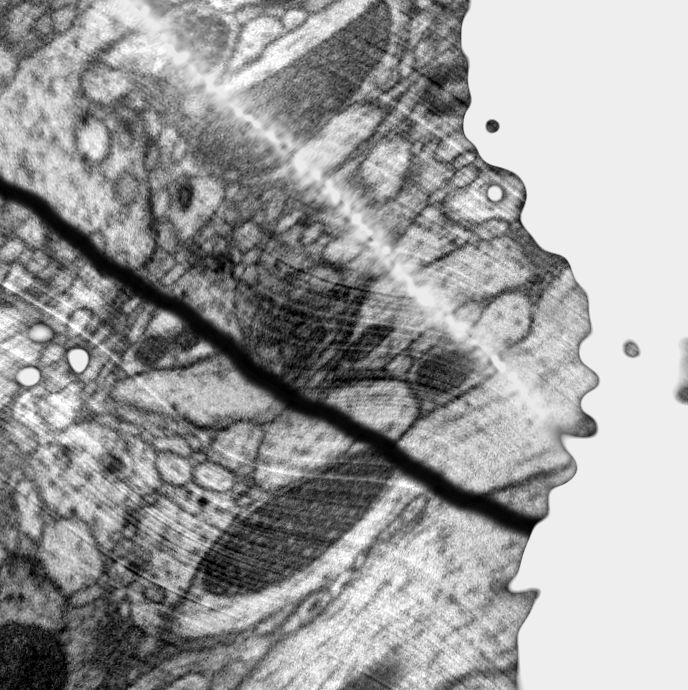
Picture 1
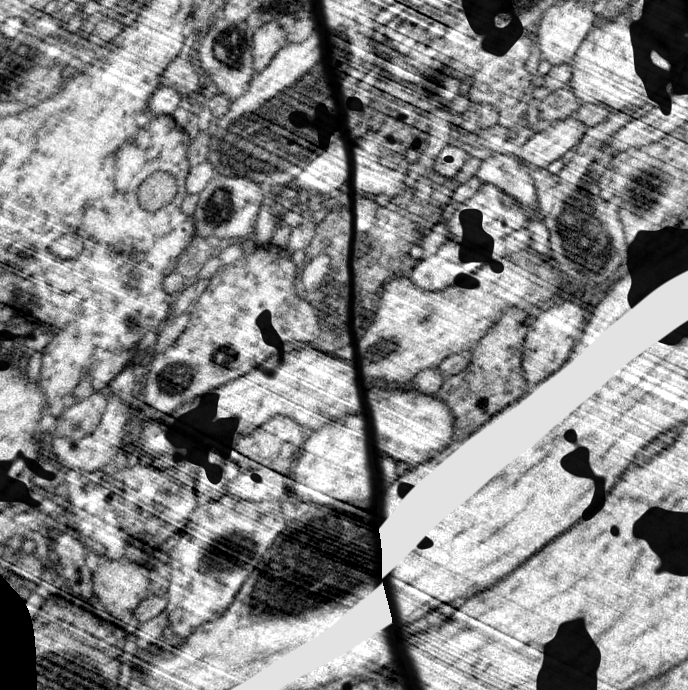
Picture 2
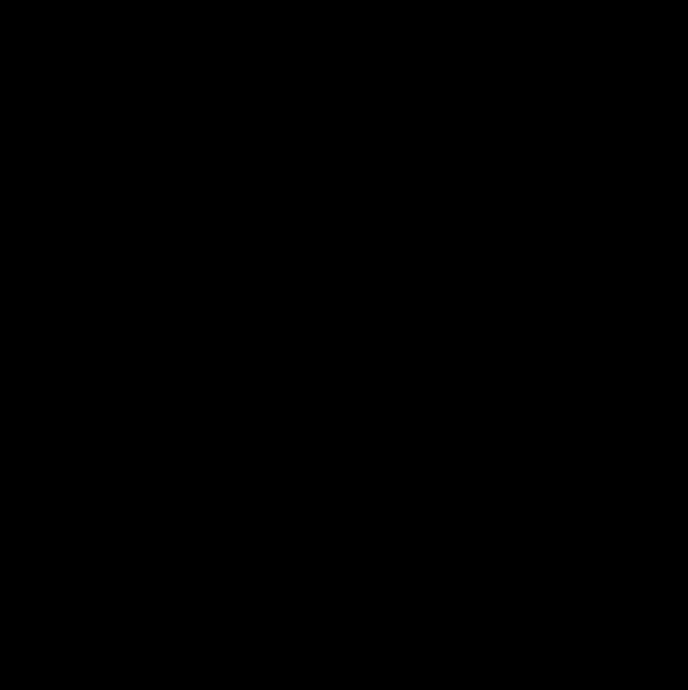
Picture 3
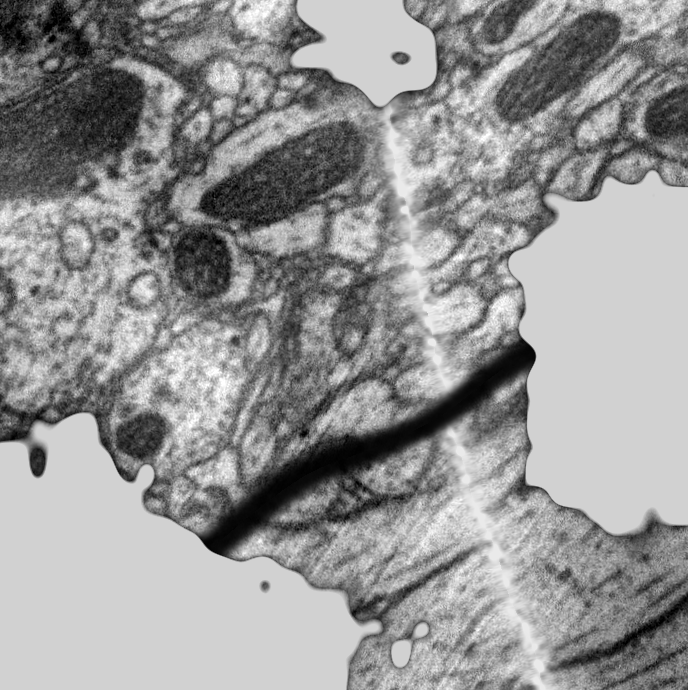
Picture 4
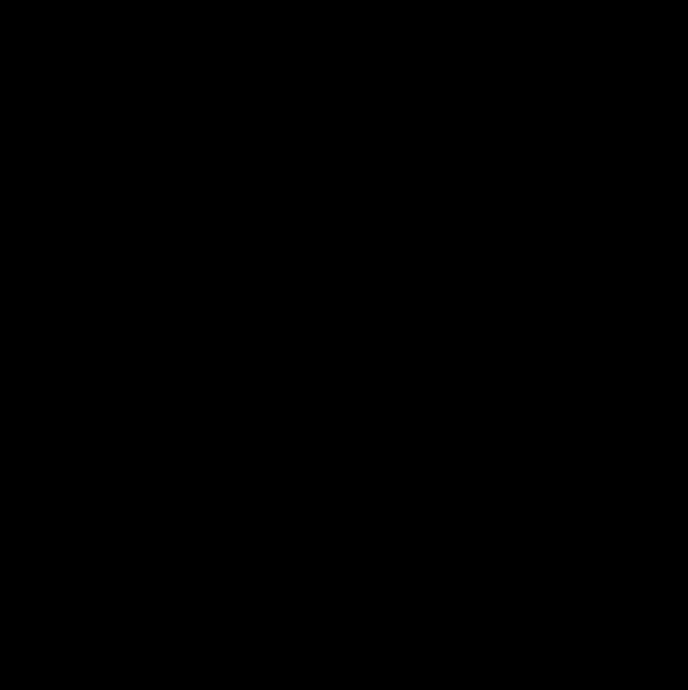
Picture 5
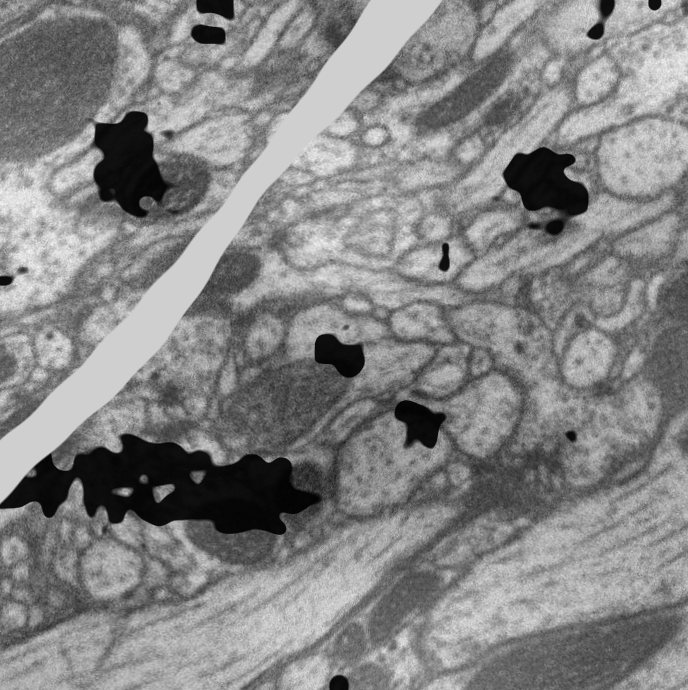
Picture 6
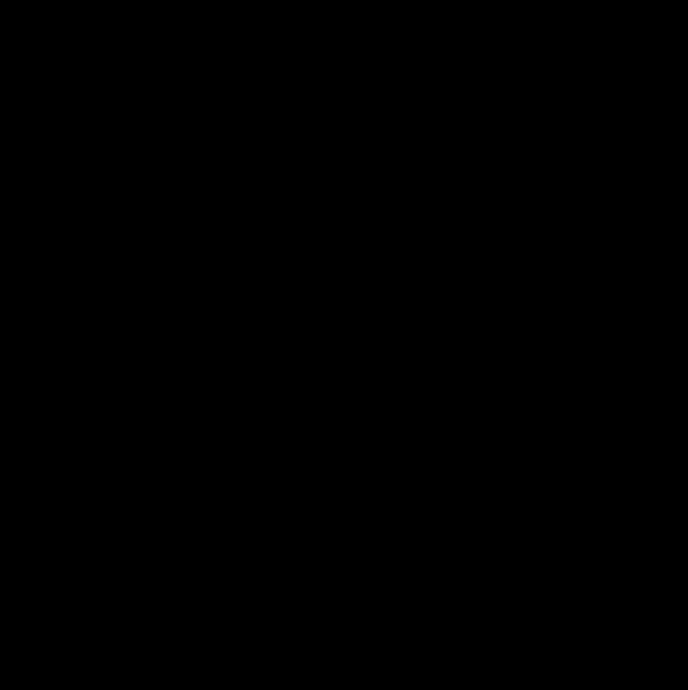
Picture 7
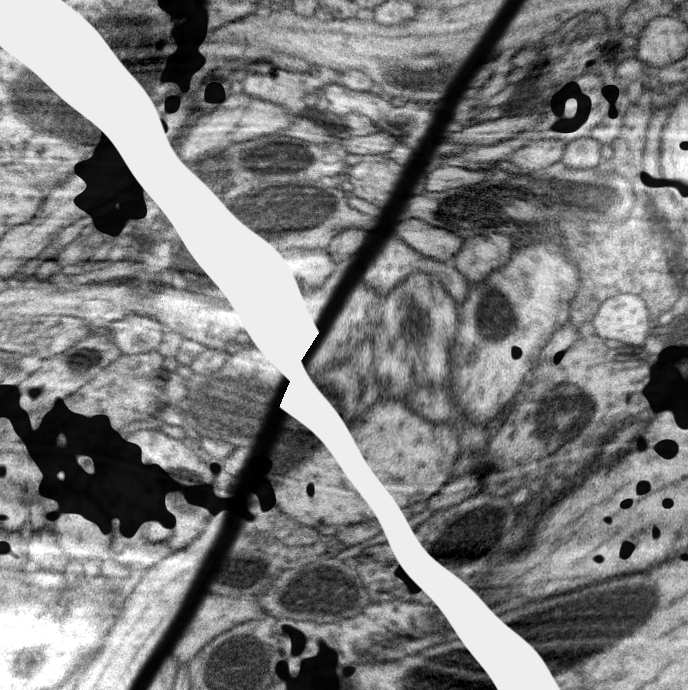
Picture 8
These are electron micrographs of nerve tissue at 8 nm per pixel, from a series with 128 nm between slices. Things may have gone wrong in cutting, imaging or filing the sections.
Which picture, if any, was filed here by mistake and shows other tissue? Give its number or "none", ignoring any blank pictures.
none

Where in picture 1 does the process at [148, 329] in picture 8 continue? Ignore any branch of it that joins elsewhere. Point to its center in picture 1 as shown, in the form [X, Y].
[62, 410]

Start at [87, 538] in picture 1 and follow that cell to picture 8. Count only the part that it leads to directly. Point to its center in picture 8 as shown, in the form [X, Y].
[81, 525]

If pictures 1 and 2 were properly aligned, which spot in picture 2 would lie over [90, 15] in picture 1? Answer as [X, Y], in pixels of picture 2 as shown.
[128, 50]

